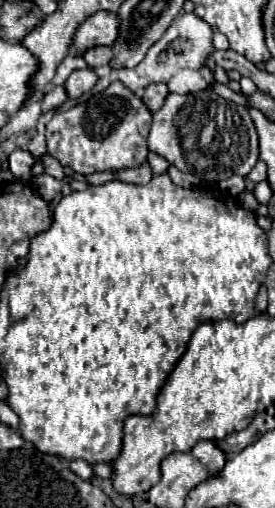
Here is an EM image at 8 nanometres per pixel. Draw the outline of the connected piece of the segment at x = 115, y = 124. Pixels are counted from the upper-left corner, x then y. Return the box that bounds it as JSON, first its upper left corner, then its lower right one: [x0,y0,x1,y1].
[47,81,151,173]

